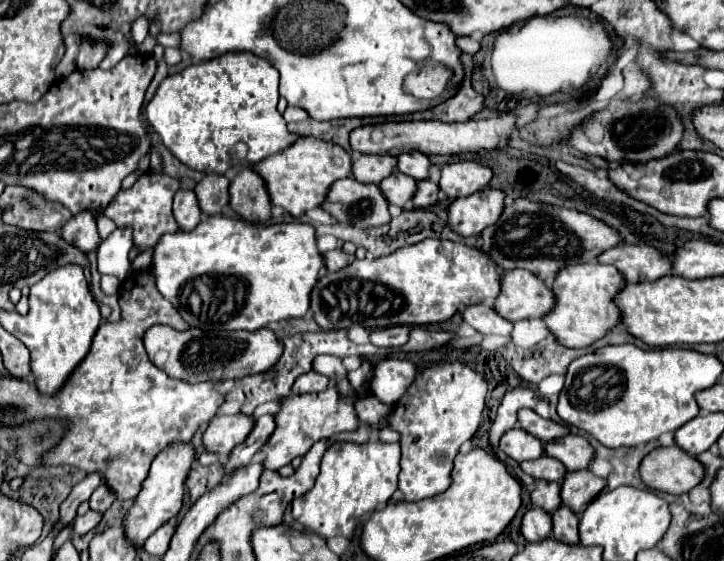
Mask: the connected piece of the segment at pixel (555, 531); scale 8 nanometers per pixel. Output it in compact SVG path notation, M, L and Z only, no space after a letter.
M564 504L552 514L552 536L566 544L578 544L578 516Z

